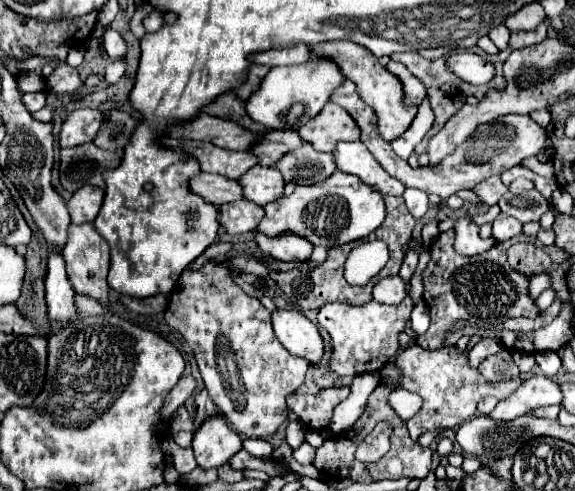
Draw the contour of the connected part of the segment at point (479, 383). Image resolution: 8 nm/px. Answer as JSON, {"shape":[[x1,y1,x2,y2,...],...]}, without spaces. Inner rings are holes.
{"shape":[[412,343,410,347,398,351,394,363,404,373,402,387,412,393,418,393,424,399,424,405,418,411,418,415,412,417,410,421,406,421,412,439,418,439,426,431,452,429,452,427,468,421,476,413,476,403,482,397,494,395,498,399,504,399,504,395,512,395,516,385,522,383,522,379,498,381,498,383,486,381,476,369,470,367,468,353,460,351,454,345,428,351,428,349,422,349,418,343]]}

